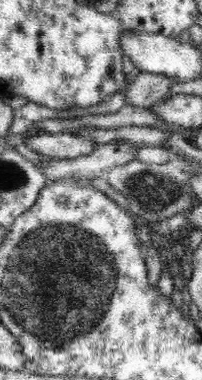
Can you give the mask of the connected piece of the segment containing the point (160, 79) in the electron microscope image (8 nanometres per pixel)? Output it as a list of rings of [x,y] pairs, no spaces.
[[[140,72],[128,88],[127,103],[136,107],[151,107],[170,95],[176,81],[164,74]]]

